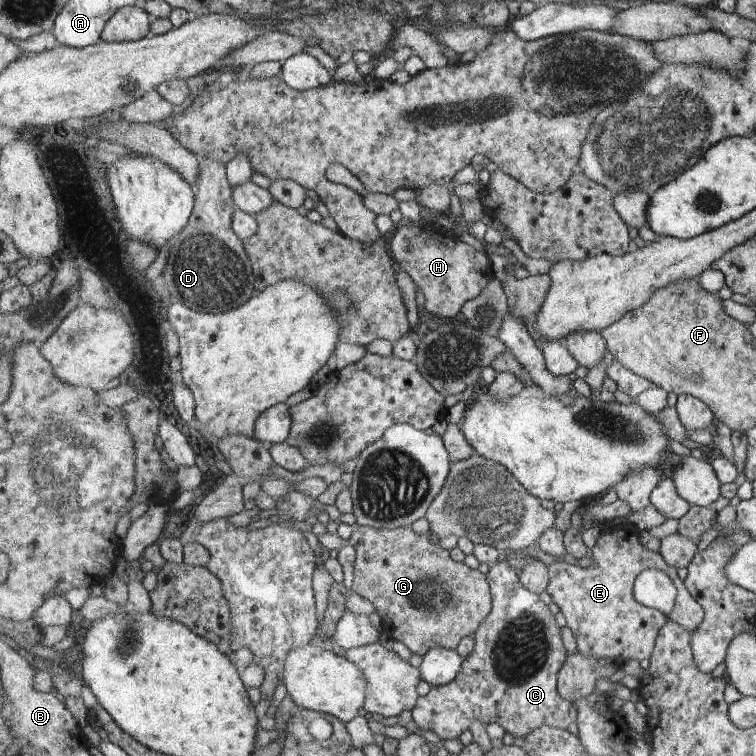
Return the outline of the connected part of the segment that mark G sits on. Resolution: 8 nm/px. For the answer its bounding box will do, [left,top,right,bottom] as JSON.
[350,526,494,657]

